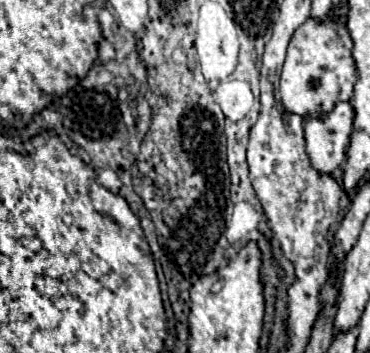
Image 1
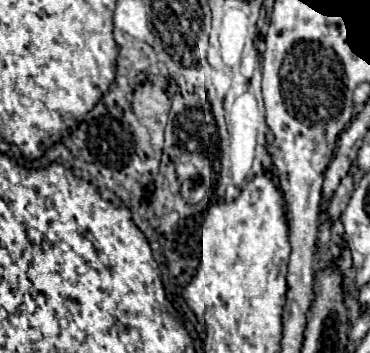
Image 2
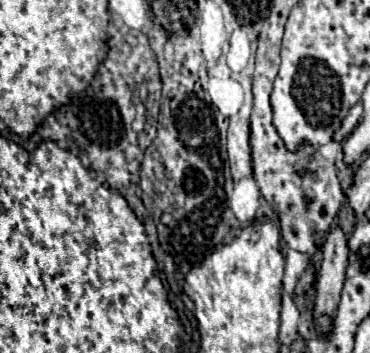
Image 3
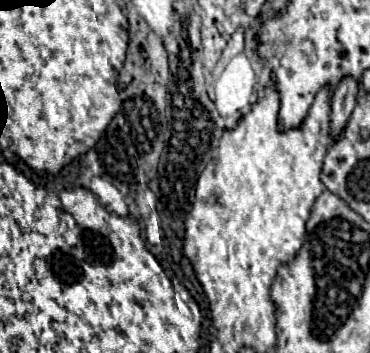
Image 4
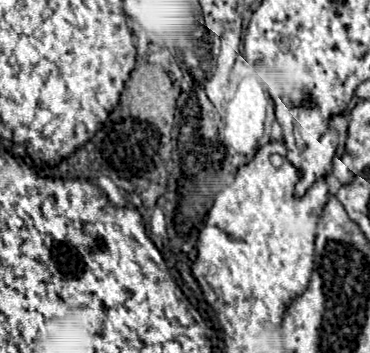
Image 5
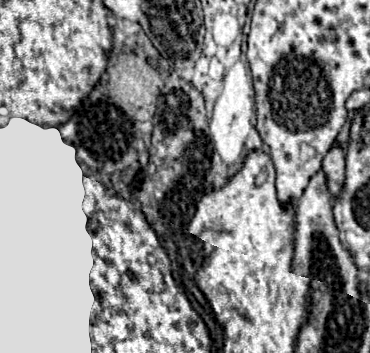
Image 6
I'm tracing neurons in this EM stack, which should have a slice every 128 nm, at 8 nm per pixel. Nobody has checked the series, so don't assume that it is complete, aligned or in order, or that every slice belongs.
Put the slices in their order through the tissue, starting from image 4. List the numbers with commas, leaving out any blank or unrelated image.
4, 5, 6, 2, 3, 1

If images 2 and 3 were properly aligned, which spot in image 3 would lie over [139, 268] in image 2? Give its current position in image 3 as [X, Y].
[137, 255]

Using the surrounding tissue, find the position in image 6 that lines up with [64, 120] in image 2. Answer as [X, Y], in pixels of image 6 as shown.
[52, 103]

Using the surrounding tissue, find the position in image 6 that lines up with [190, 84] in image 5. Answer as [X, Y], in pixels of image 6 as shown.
[173, 72]

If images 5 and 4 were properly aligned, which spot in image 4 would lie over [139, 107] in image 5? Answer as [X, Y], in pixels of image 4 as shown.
[129, 88]

